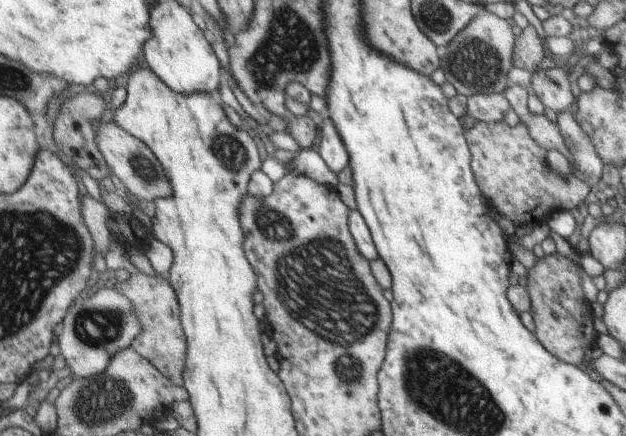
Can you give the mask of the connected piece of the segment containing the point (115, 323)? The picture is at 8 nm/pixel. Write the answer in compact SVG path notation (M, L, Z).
M108 283L91 297L76 299L65 315L58 337L60 356L76 377L91 378L103 374L117 352L132 347L144 331L134 303Z

